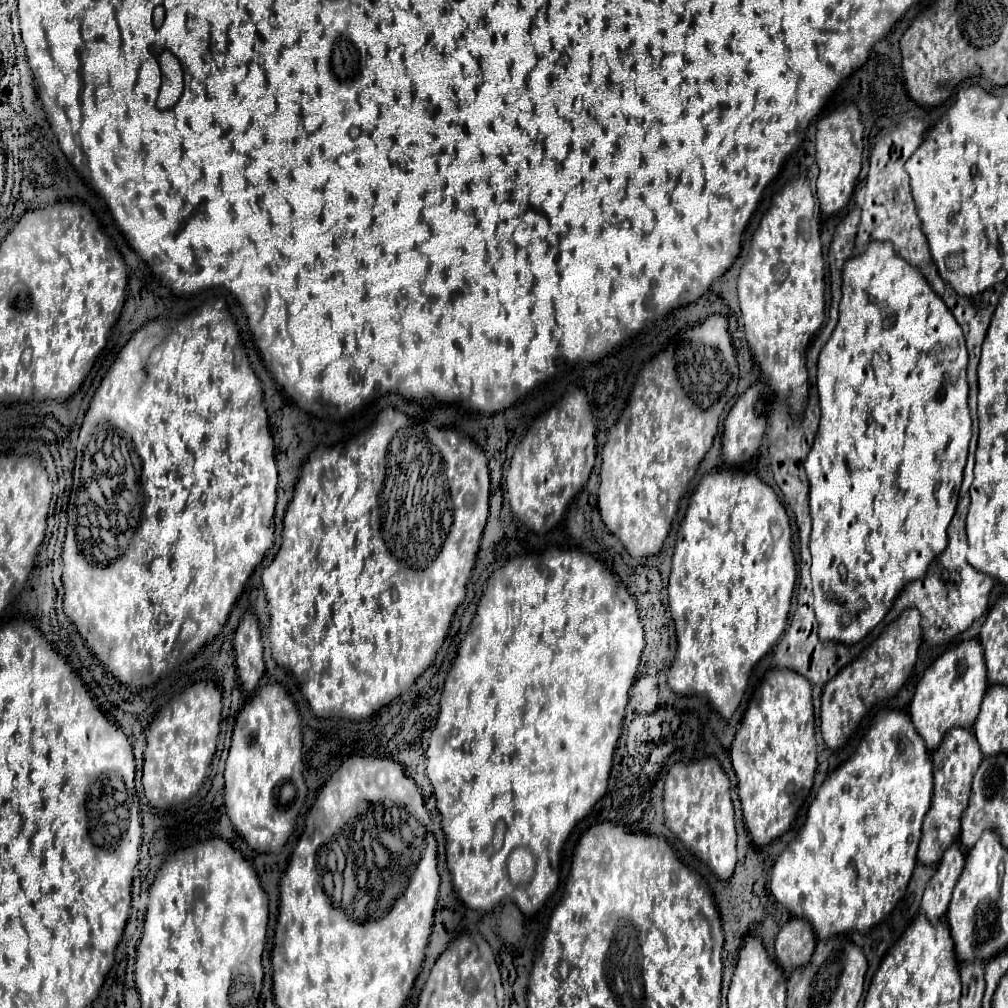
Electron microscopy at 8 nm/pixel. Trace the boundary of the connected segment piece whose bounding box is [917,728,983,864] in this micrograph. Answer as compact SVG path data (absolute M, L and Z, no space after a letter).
M953 728L939 748L931 754L933 758L933 798L931 798L931 808L923 820L923 836L919 844L919 862L923 864L937 864L949 848L949 844L959 838L961 832L961 814L967 808L969 802L969 792L971 792L971 780L973 774L977 772L983 754L979 750L979 744L973 736L971 730L967 728Z

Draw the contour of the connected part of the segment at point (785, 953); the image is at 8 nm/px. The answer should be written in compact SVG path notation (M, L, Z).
M791 918L777 934L775 956L785 972L793 972L795 968L807 964L815 950L815 932L811 932L811 924L807 920Z

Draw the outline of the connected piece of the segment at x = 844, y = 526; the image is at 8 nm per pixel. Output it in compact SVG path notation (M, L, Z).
M867 244L867 248L847 260L843 268L843 300L839 304L839 322L823 346L817 362L817 390L819 390L819 406L821 406L821 422L817 430L817 438L811 446L811 452L805 462L805 474L809 480L809 512L811 512L811 540L809 552L813 558L811 564L811 580L815 604L813 610L819 620L819 638L835 640L841 644L859 642L869 630L873 630L887 610L891 608L895 596L903 590L903 586L911 580L923 578L929 562L941 554L947 546L947 526L957 508L957 494L963 480L963 468L967 460L967 446L971 440L971 418L967 406L967 348L963 340L963 332L955 322L949 308L943 300L933 292L933 288L923 280L919 268L903 260L893 246Z

